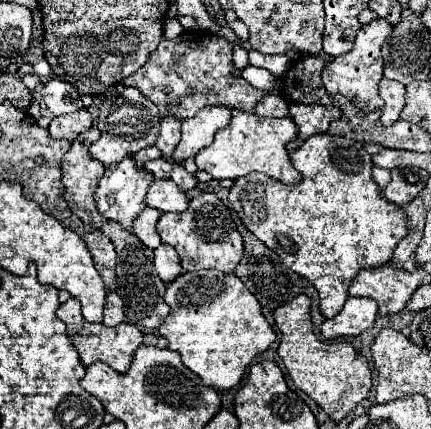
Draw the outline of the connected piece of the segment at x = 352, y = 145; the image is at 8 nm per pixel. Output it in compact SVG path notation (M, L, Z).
M322 133L306 139L292 155L302 181L288 187L262 173L234 181L228 201L244 227L266 243L282 263L306 277L320 295L320 313L336 317L348 297L348 287L364 267L392 259L394 247L408 235L402 209L384 201L372 177L372 155L362 143Z

